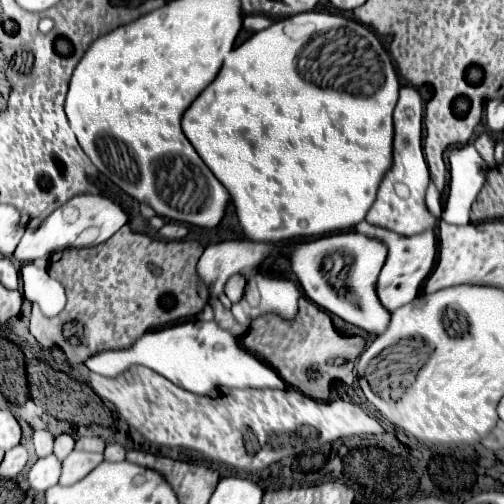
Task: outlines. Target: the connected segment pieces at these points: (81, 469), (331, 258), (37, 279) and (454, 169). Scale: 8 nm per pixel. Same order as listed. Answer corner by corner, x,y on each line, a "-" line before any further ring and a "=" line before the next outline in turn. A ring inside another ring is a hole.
72,451
62,463
62,477
60,485
72,485
86,477
98,463
104,461
102,453
86,453
86,451
=
358,231
334,233
308,241
286,241
284,253
292,255
292,271
298,277
306,297
316,305
342,317
344,321
380,335
390,323
390,313
378,303
376,279
386,259
386,245
=
29,263
20,270
23,294
31,303
39,305
44,315
58,315
66,304
65,289
59,283
54,283
46,269
=
474,145
450,151
450,183
444,203
444,221
450,225
466,225
470,207
484,185
484,167

